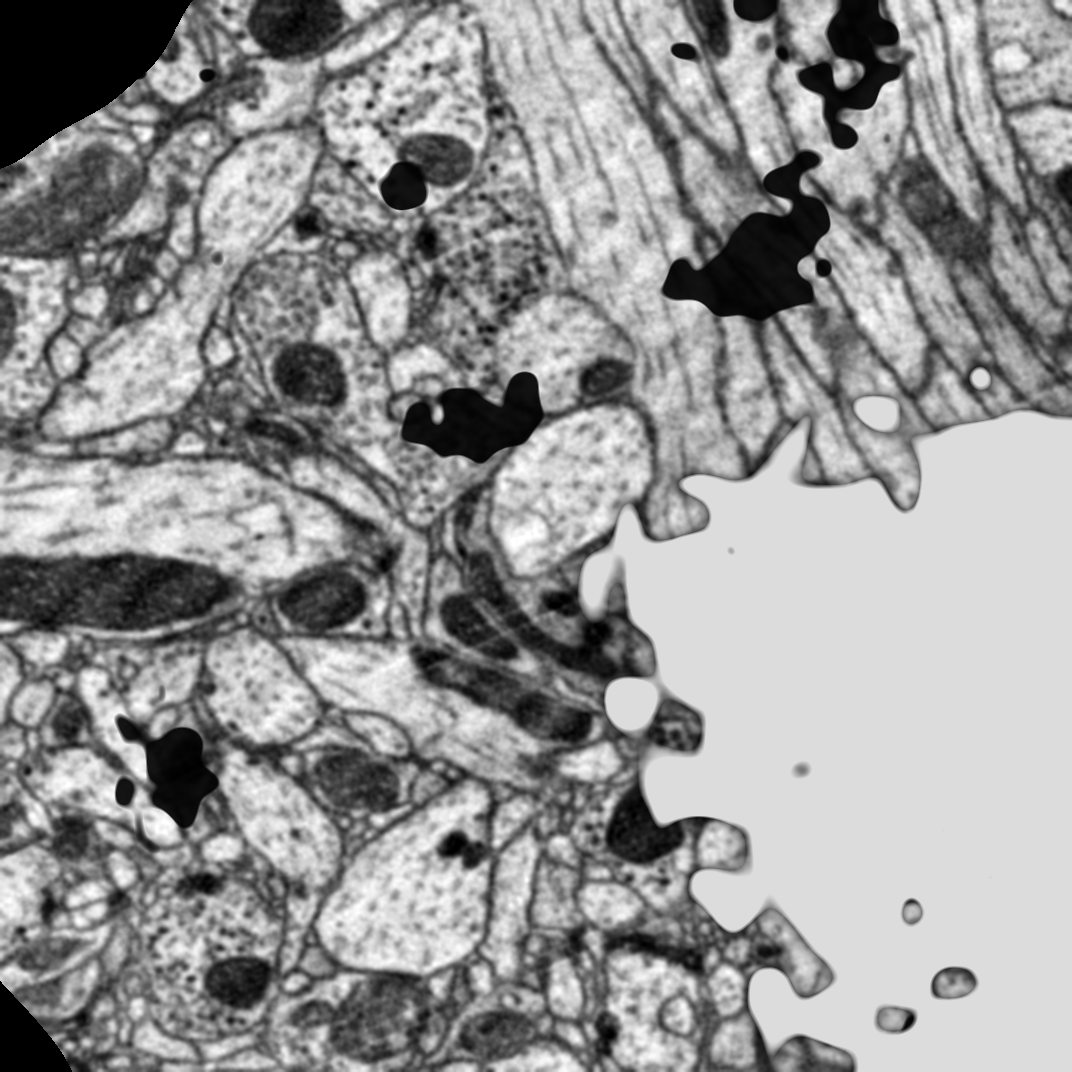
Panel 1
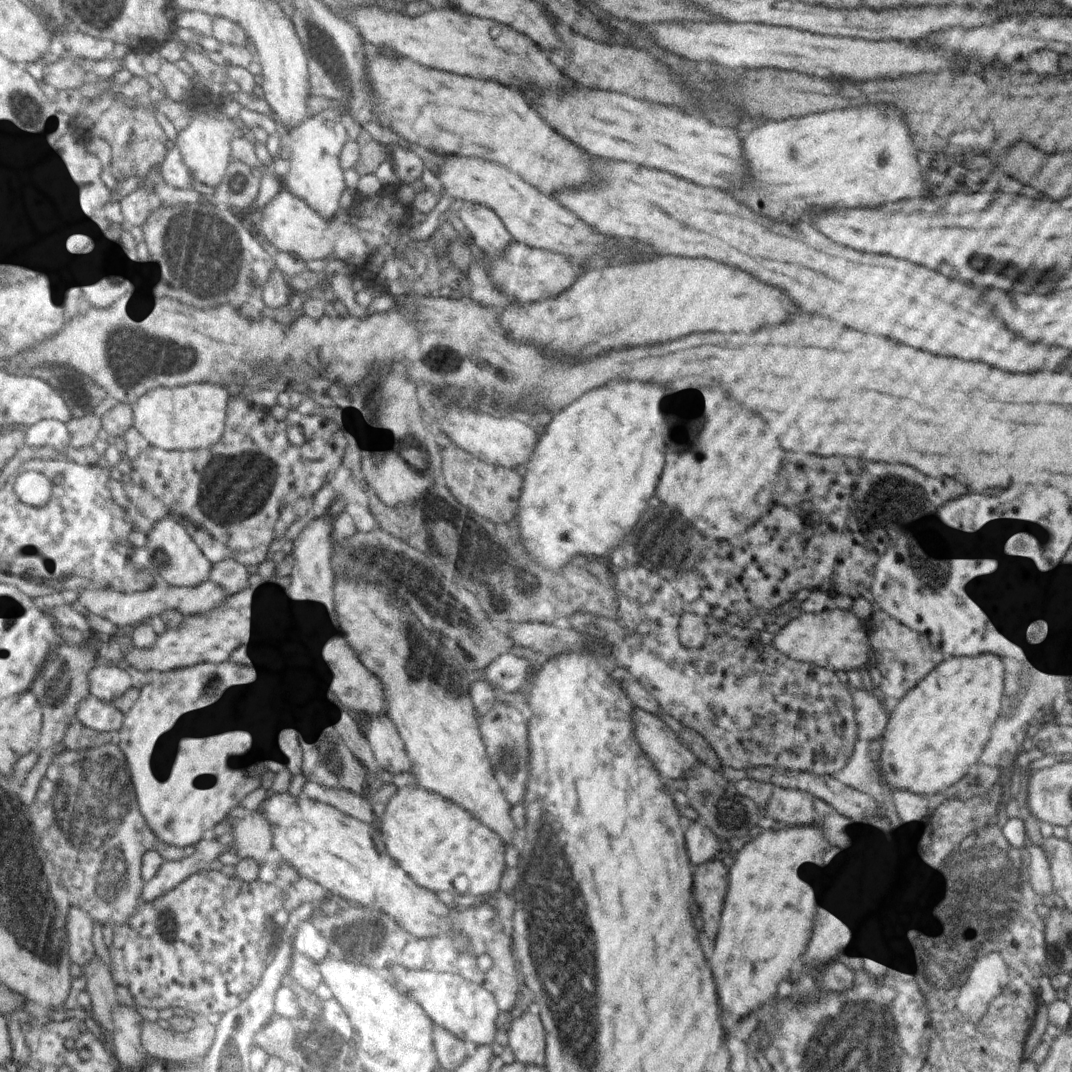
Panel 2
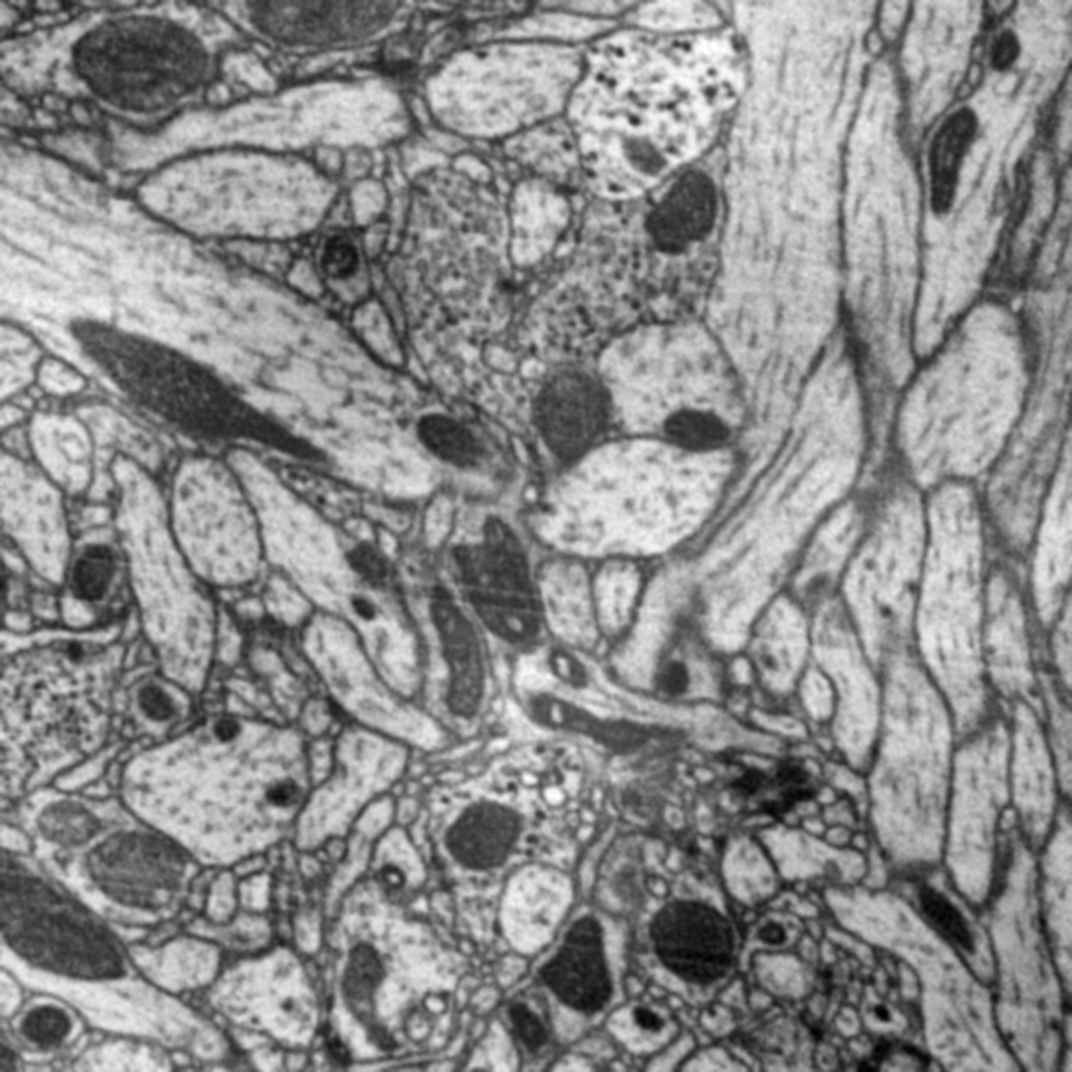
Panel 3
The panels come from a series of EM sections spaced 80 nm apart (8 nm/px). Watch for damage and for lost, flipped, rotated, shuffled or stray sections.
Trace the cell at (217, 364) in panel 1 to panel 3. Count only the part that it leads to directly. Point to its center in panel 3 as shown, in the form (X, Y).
(368, 198)

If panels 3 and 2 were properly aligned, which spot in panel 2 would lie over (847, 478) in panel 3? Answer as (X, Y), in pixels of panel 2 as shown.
(692, 261)

